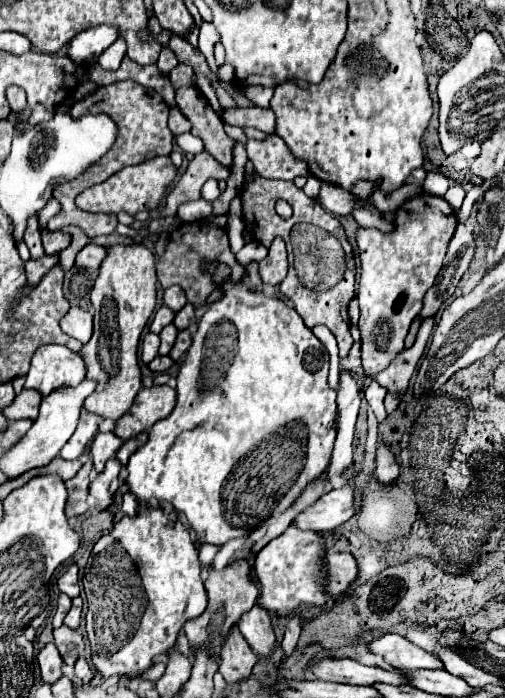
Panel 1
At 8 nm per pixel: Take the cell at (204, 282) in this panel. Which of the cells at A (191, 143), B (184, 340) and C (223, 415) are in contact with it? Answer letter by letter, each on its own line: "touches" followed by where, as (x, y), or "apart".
A: apart
B: apart
C: touches (234, 282)

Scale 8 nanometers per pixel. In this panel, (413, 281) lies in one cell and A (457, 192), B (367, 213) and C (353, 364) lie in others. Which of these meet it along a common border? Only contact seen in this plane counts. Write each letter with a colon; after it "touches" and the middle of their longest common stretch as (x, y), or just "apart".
A: touches (449, 204)
B: touches (379, 230)
C: touches (361, 356)

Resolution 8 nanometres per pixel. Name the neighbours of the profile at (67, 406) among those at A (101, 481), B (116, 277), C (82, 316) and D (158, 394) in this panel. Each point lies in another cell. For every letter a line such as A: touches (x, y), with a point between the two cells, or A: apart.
A: apart
B: touches (92, 392)
C: apart
D: apart

